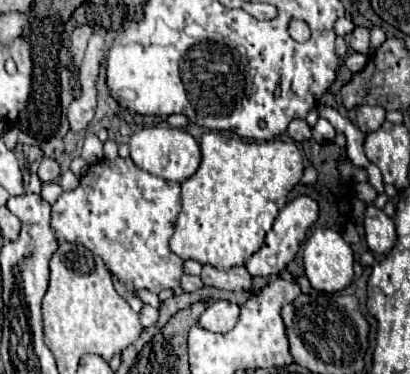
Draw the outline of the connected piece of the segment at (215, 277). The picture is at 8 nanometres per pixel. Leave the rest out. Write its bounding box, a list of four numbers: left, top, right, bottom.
[201,265,251,291]

